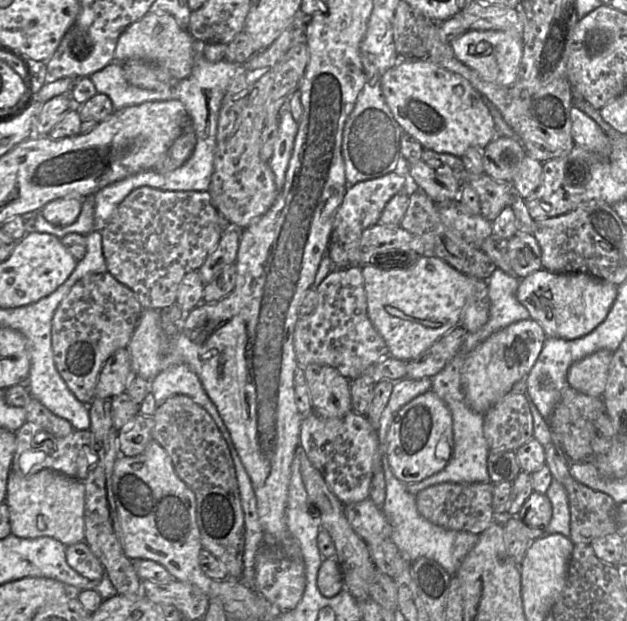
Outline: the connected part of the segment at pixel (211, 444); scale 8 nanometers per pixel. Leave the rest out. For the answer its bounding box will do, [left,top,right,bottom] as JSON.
[152,394,244,580]

